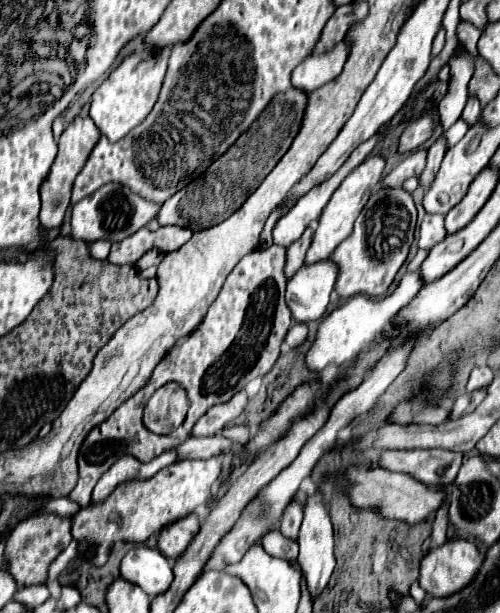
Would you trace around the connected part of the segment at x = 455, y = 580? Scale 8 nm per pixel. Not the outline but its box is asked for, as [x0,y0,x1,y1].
[419,536,481,596]

